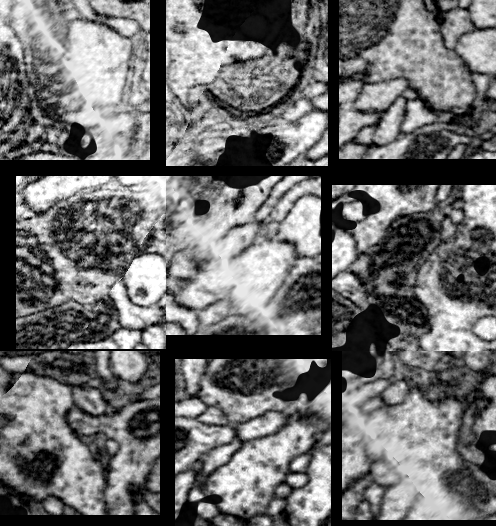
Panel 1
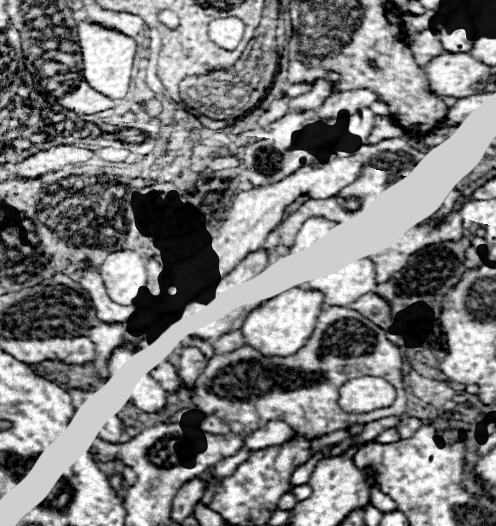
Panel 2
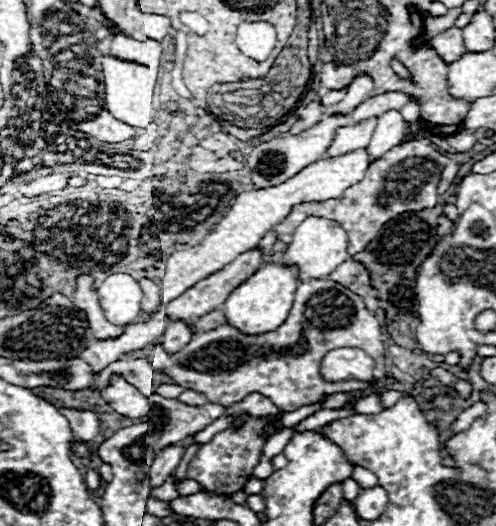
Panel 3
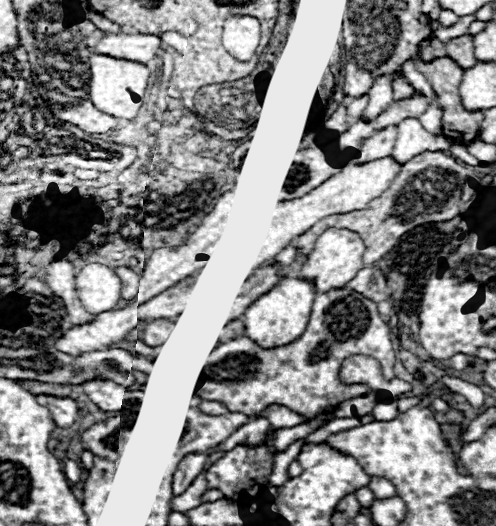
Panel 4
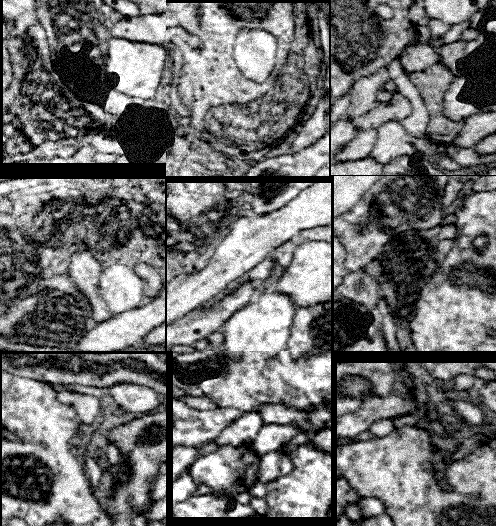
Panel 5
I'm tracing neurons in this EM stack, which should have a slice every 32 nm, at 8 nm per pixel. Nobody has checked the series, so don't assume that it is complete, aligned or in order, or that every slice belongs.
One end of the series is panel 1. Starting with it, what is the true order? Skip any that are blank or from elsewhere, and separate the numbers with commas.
1, 2, 3, 4, 5

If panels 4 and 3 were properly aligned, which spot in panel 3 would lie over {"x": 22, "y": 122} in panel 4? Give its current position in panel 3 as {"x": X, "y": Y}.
{"x": 40, "y": 131}

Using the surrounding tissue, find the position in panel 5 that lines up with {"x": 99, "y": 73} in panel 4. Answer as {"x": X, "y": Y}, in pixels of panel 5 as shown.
{"x": 116, "y": 53}

